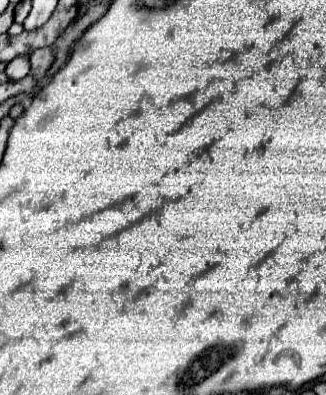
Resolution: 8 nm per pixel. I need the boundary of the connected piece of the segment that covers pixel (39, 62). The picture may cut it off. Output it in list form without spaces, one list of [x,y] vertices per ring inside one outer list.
[[[39,48],[31,54],[31,74],[33,76],[43,76],[51,64],[55,62],[55,54],[53,54],[53,48]]]

